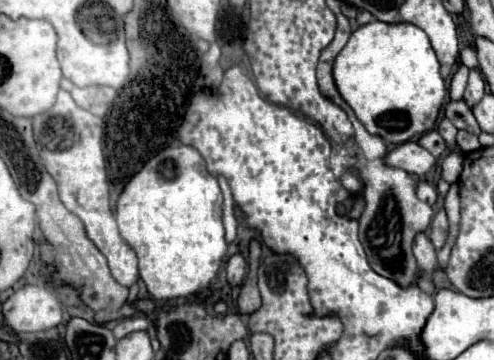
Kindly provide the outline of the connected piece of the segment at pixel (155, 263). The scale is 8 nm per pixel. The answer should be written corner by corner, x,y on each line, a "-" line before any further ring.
164,148
126,184
116,206
120,236
138,256
140,278
156,300
186,298
206,288
218,274
224,254
222,192
196,148

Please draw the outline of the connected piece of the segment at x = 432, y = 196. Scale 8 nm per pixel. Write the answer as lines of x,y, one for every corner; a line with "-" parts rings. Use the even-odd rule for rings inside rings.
420,182
420,184
418,184
418,198
424,200
424,202
428,202
428,204
432,206
432,204
436,202
436,198
438,198
436,188
432,188
428,182

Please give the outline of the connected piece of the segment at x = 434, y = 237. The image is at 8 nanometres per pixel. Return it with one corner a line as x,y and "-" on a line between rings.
438,210
432,224
430,224
430,242
434,244
436,250
440,250
444,244
446,244
446,238
448,238
448,220
446,220
446,212
444,210

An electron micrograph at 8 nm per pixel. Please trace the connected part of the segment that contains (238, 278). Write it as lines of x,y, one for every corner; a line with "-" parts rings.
242,254
230,256
228,266
226,266
226,274
228,274
228,282
232,286
240,286
242,284
244,274
246,274
246,260
242,258

